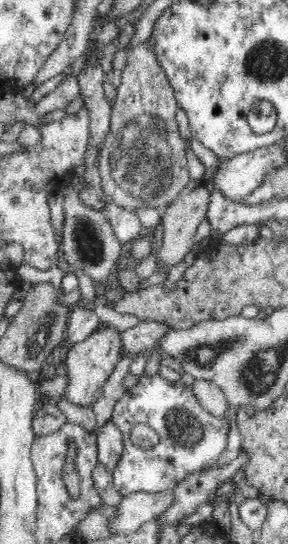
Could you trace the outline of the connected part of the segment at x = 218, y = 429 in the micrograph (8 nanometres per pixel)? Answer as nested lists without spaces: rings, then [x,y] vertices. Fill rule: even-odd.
[[[160,375],[142,376],[116,402],[111,421],[120,429],[124,450],[118,466],[112,470],[113,485],[121,495],[132,492],[172,491],[178,482],[194,473],[214,467],[228,444],[230,427],[225,418],[208,413],[200,406],[190,387],[170,382]],[[146,424],[158,434],[158,444],[140,448],[132,442],[132,428]]]

